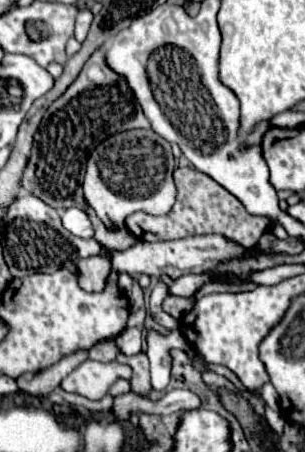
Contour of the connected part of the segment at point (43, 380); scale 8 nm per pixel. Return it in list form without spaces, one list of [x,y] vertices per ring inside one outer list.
[[[80,350],[80,352],[74,352],[66,358],[62,358],[60,362],[56,362],[54,366],[34,374],[34,376],[22,376],[18,378],[18,386],[22,392],[28,392],[32,396],[50,396],[62,382],[62,378],[66,374],[70,374],[76,366],[80,366],[84,360],[88,358],[88,352],[86,350]]]

